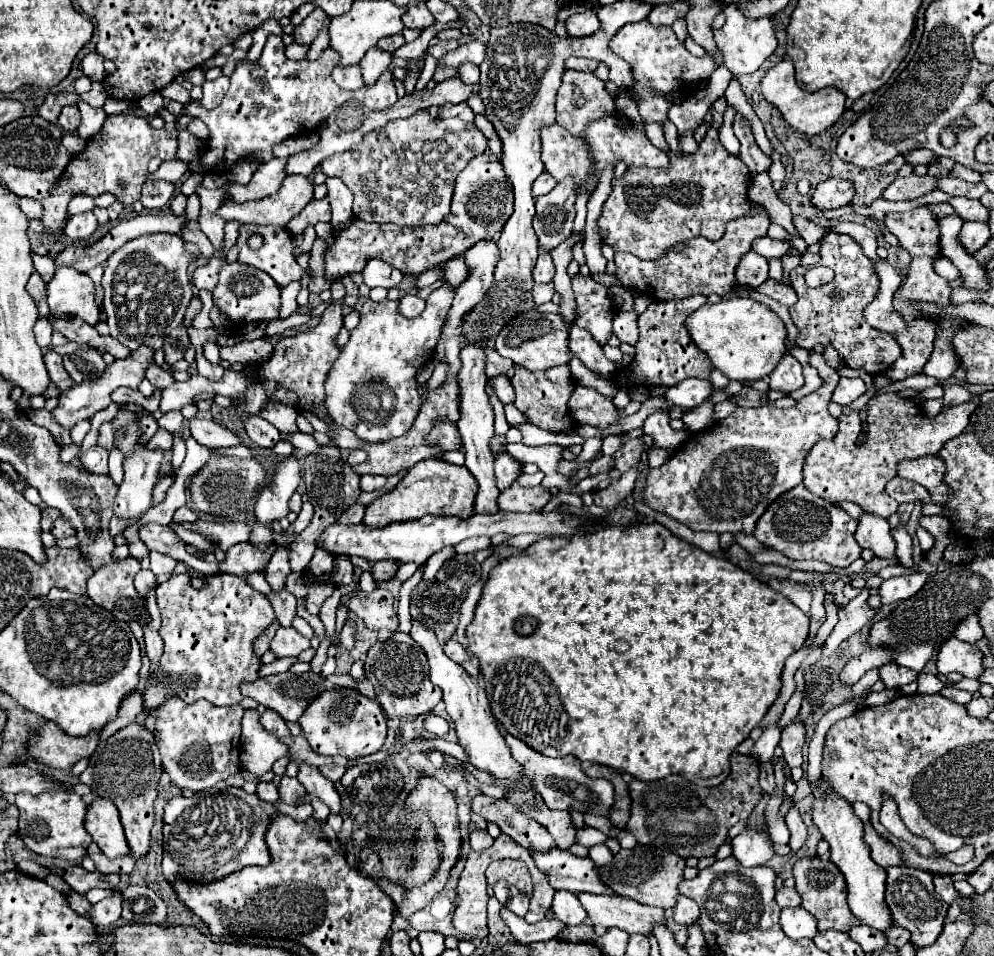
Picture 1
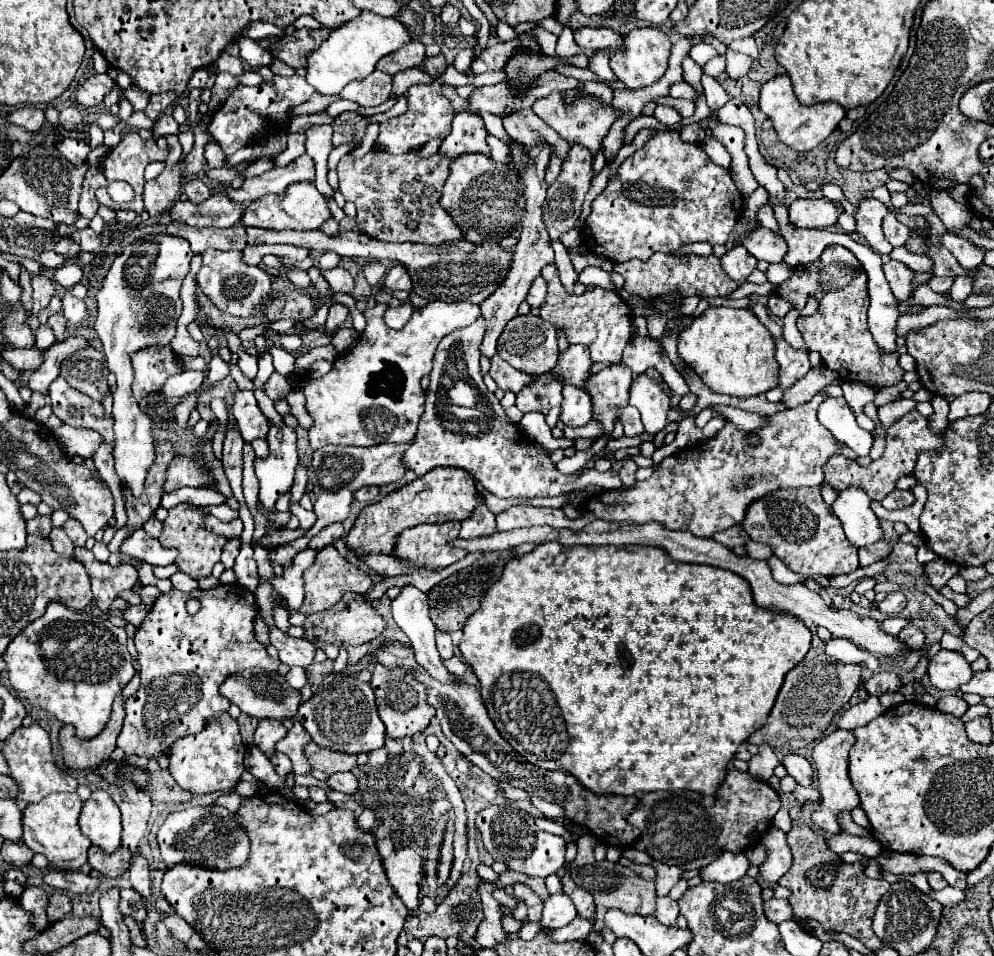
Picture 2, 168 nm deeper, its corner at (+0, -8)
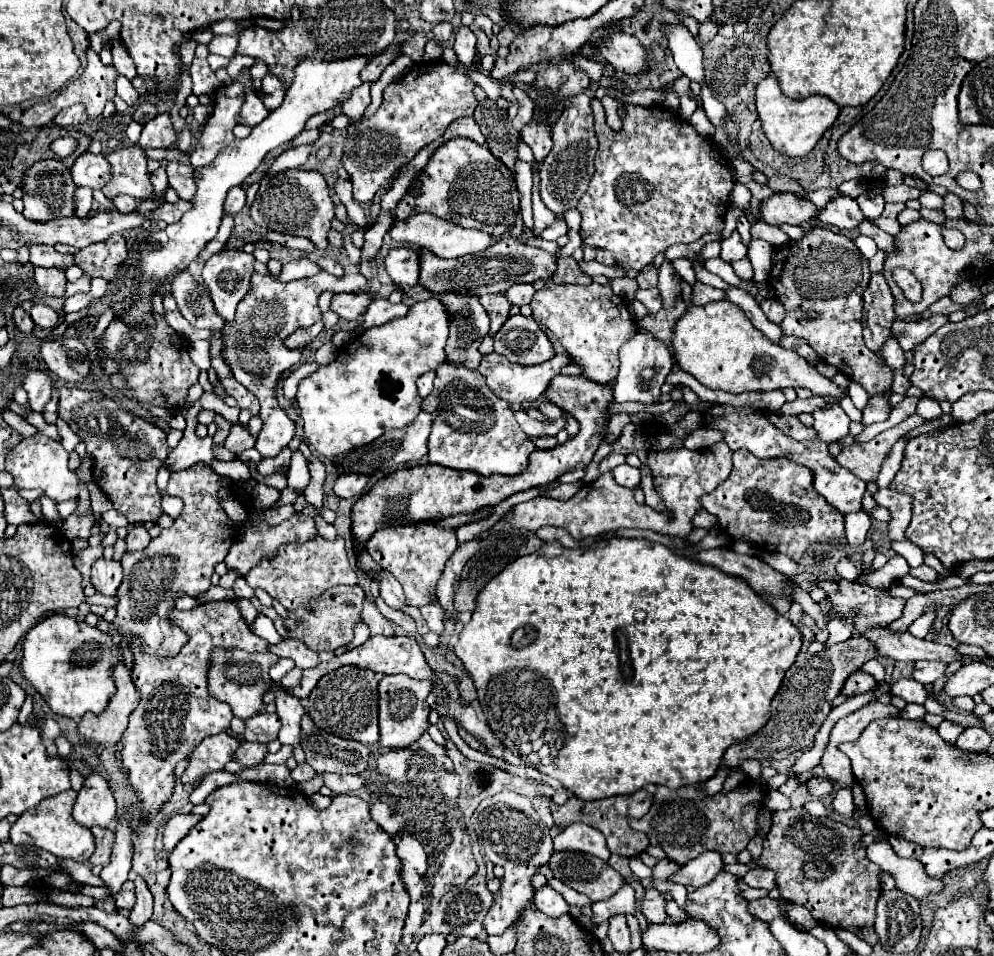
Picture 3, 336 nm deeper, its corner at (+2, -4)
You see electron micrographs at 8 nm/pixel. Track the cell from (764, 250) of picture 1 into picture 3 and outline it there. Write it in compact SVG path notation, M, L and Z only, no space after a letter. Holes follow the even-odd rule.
M755 222L751 226L751 236L761 238L761 240L773 244L773 246L781 246L781 244L785 244L789 240L789 236L785 232L781 232L777 226L771 226L767 222Z

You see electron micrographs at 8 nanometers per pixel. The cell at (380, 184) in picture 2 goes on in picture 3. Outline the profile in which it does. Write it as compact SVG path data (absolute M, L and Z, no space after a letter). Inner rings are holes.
M413 212L409 218L405 220L395 220L387 232L393 240L403 242L403 244L415 244L419 248L427 248L433 254L441 256L441 258L457 258L457 256L465 256L465 254L477 254L481 250L485 250L487 246L493 244L491 236L487 236L481 230L467 230L461 226L455 226L449 220L443 220L435 214L427 214L427 212Z

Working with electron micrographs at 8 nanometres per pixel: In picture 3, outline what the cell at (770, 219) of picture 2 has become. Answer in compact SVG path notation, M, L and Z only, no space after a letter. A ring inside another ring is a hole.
M735 184L735 188L731 190L731 202L735 204L735 206L739 206L739 208L745 208L749 202L751 202L751 192L749 192L749 188L745 186L745 184Z

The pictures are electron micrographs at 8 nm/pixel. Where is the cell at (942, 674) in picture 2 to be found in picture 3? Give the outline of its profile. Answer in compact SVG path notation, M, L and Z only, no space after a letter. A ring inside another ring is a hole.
M921 660L915 664L915 670L913 670L913 678L921 684L931 684L935 682L937 678L941 678L947 670L947 664L945 662L927 662L927 660Z

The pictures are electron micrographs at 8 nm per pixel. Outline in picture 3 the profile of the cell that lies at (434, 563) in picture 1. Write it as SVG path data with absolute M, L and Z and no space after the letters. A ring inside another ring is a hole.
M381 570L379 574L375 574L375 578L381 582L381 598L387 602L387 606L393 610L405 610L405 592L401 590L401 584L393 578L393 574Z

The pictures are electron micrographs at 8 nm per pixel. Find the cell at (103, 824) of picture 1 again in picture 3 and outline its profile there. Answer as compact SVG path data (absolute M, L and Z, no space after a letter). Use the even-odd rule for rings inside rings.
M89 774L73 806L73 818L85 826L109 828L117 818L117 804L109 784L99 774Z

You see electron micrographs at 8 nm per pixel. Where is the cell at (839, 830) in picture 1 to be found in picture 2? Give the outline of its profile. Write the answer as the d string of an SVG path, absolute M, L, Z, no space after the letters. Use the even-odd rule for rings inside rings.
M835 730L829 736L825 736L823 740L819 740L813 748L813 760L817 766L817 774L819 774L819 792L821 792L821 806L819 810L813 814L813 824L827 832L827 834L839 834L841 828L837 824L837 814L843 810L853 810L859 806L859 796L857 790L853 788L851 780L849 780L849 772L847 772L847 758L849 758L849 750L855 744L855 734L851 730Z

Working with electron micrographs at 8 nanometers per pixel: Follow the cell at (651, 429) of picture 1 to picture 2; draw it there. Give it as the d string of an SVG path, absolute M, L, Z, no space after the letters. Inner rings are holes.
M647 374L635 376L635 382L631 382L629 390L629 404L641 412L641 420L647 432L657 434L665 428L669 396L655 378L649 378Z

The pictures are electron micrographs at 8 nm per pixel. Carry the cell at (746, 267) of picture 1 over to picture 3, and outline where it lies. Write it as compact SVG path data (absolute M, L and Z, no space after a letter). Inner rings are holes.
M735 230L727 240L721 242L721 258L731 264L731 262L737 262L745 256L747 256L747 246L741 242L739 232Z

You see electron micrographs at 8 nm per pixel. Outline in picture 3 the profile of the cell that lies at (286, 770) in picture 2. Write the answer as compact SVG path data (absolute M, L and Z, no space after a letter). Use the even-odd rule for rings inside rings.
M241 742L241 746L237 748L237 762L241 762L247 768L253 768L255 764L259 764L265 756L267 756L267 746L261 746L257 742Z

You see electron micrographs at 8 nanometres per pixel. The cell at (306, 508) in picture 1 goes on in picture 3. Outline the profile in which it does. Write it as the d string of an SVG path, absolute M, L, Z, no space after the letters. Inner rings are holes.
M295 452L291 458L291 466L287 472L287 488L293 488L299 496L303 494L303 490L309 484L309 468L307 462L303 458L301 452Z

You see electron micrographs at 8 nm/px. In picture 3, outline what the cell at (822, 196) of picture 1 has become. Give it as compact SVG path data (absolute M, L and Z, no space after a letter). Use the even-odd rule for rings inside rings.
M791 192L775 194L761 204L761 220L769 222L773 226L777 226L781 222L803 224L803 222L817 218L819 212L821 210L813 202L809 202L805 198L797 198Z

